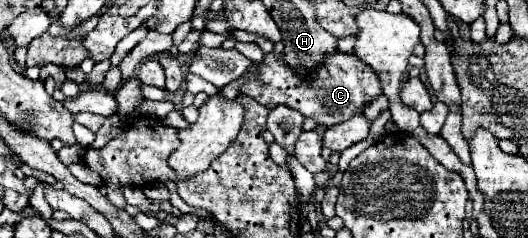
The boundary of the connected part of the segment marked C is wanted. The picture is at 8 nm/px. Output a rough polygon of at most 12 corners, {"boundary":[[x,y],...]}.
{"boundary":[[282,54],[242,74],[242,94],[322,128],[382,94],[354,54],[326,54],[298,78]]}

